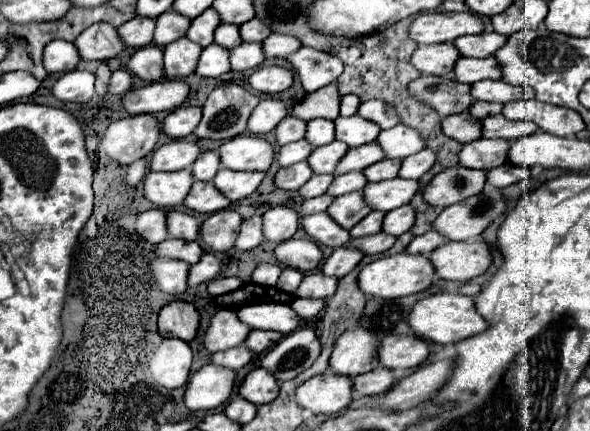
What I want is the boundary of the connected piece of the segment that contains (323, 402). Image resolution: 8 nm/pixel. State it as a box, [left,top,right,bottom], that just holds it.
[297,374,353,414]

